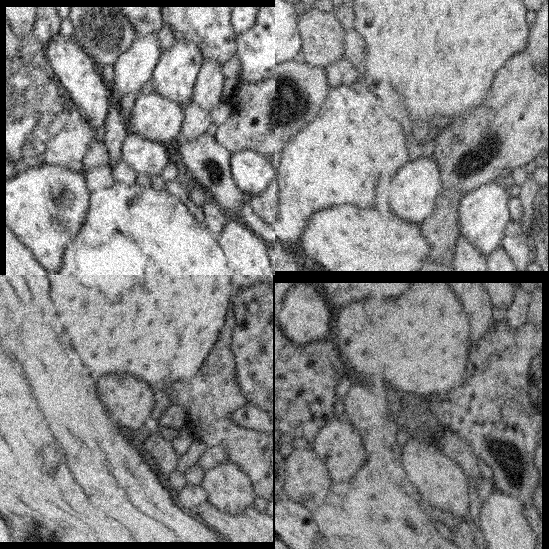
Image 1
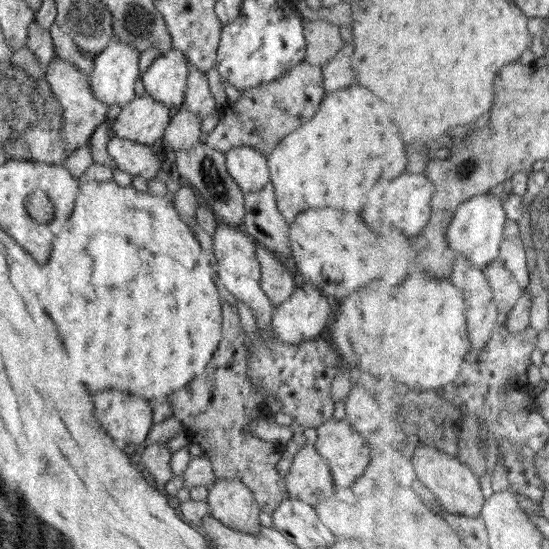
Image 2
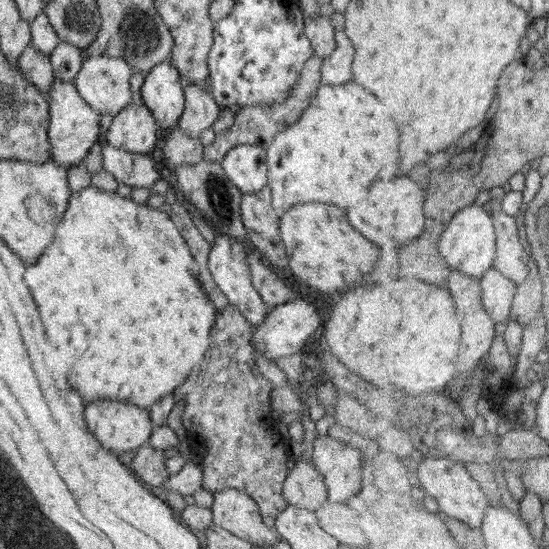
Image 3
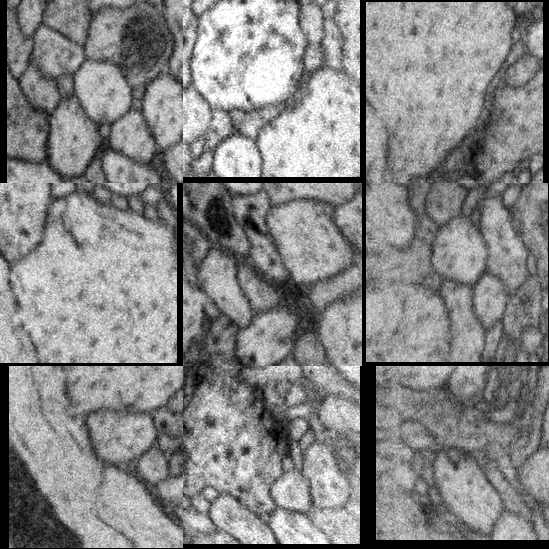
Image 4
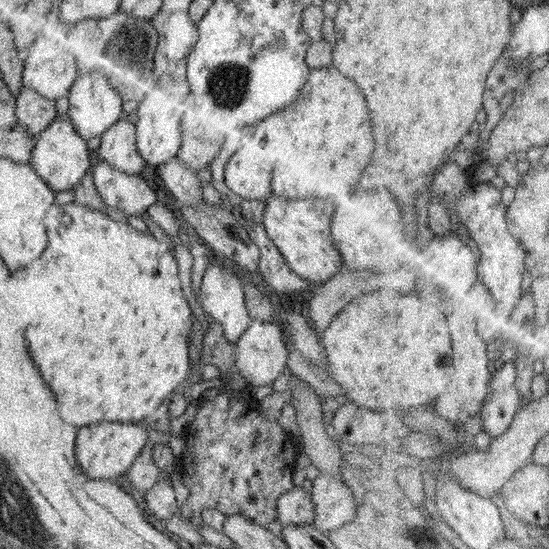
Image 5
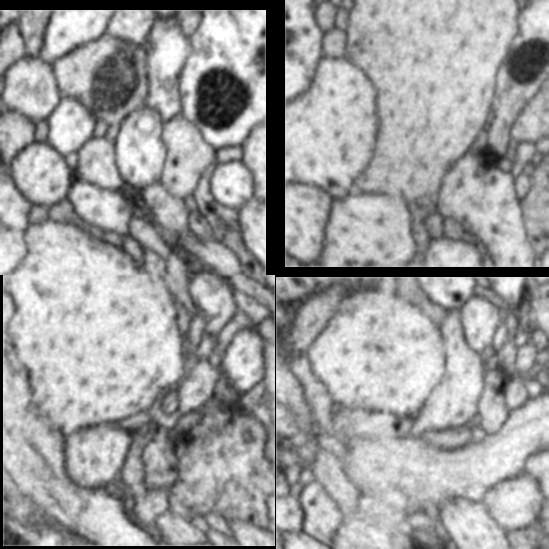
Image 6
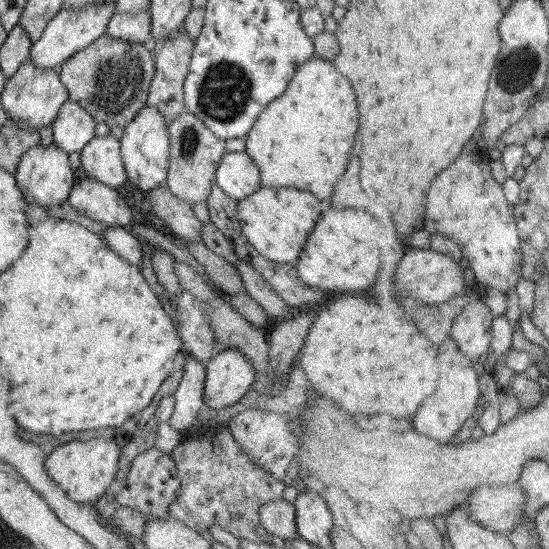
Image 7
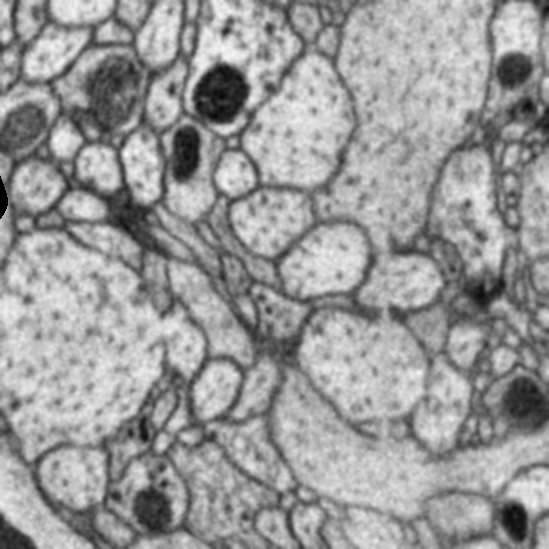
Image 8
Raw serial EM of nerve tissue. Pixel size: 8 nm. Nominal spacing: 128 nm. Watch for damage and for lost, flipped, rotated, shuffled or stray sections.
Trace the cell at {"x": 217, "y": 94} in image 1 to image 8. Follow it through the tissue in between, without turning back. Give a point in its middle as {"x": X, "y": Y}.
{"x": 192, "y": 151}

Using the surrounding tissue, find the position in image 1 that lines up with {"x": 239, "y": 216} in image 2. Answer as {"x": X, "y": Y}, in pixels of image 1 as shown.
{"x": 245, "y": 222}

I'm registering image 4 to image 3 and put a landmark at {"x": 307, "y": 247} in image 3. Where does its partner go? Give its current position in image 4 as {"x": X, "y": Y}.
{"x": 303, "y": 246}

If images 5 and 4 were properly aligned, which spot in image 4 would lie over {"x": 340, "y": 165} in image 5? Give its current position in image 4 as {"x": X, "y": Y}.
{"x": 339, "y": 161}

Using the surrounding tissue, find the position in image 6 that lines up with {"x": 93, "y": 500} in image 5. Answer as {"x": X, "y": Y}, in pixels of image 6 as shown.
{"x": 90, "y": 493}

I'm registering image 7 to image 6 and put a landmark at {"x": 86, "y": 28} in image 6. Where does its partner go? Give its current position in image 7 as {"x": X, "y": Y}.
{"x": 95, "y": 18}

